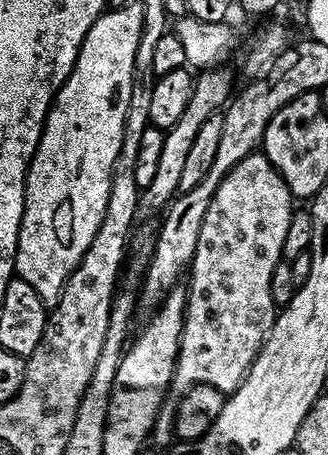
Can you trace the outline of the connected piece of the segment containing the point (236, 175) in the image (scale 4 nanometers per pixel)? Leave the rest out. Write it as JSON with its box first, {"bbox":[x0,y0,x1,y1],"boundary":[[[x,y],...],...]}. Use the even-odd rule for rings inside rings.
{"bbox":[170,151,293,395],"boundary":[[[263,151],[246,155],[246,159],[218,183],[218,191],[214,191],[214,199],[210,207],[206,207],[198,247],[186,273],[188,302],[184,308],[182,339],[170,386],[173,394],[190,391],[195,385],[209,385],[227,395],[244,382],[244,376],[250,371],[276,321],[278,307],[270,295],[270,275],[274,275],[274,267],[284,257],[286,231],[290,228],[293,212],[292,193]]]}

